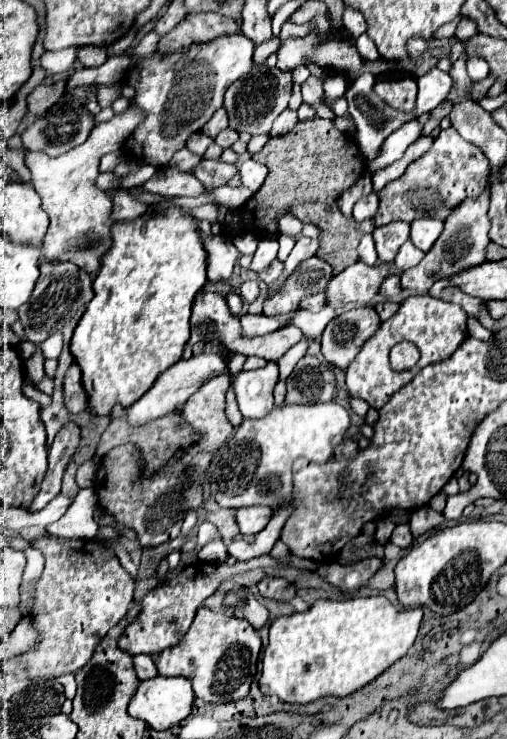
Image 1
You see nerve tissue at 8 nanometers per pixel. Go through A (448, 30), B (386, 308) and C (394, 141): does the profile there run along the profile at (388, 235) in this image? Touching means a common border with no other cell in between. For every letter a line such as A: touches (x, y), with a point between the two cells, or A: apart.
A: apart
B: apart
C: apart

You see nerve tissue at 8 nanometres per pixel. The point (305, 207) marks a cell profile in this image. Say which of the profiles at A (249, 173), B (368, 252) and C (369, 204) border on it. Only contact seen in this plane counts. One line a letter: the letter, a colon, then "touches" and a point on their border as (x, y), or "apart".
A: touches (267, 169)
B: touches (358, 245)
C: touches (360, 221)

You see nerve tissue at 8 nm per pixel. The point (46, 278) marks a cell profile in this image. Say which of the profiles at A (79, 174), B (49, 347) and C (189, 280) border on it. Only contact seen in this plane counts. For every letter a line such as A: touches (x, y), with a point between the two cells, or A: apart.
A: touches (69, 262)
B: touches (50, 334)
C: touches (92, 290)

